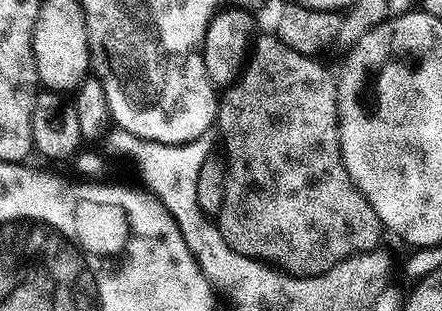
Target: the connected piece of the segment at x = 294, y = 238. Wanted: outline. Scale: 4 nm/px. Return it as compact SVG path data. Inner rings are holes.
M275 34L257 35L244 71L218 100L218 136L222 144L224 140L222 156L228 166L226 194L218 213L222 238L238 254L297 278L317 276L346 258L372 252L386 236L374 206L354 186L342 162L337 77L320 62L286 46Z

